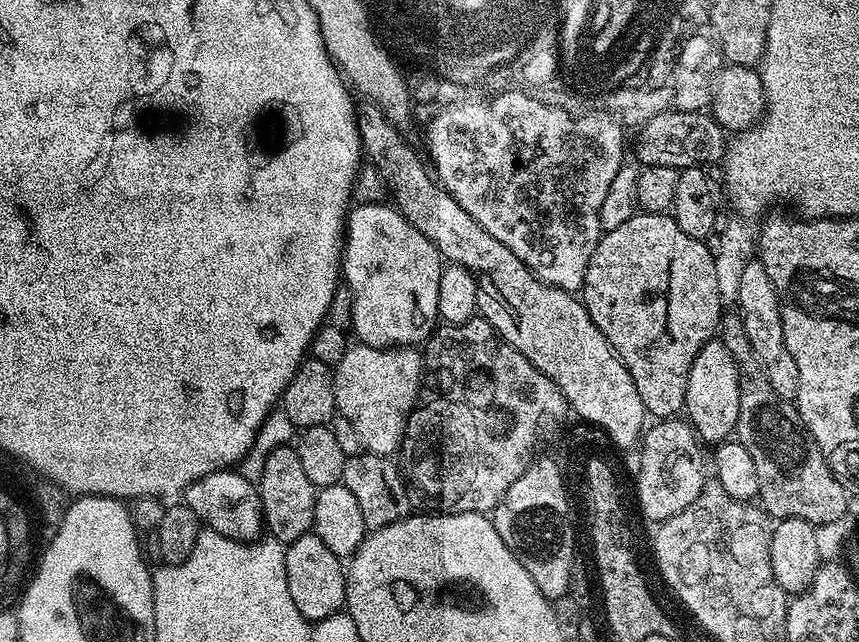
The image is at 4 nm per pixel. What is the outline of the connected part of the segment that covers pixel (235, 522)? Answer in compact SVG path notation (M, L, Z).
M235 469L212 471L202 476L184 490L182 498L187 507L193 510L195 516L211 532L245 542L257 539L261 535L263 512L259 489L255 483L246 480Z

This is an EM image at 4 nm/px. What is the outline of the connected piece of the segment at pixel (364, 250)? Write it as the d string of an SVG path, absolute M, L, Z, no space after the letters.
M391 203L359 204L346 217L346 239L342 257L342 280L353 294L351 331L361 344L375 348L420 346L438 324L438 282L442 257L426 234L418 234Z

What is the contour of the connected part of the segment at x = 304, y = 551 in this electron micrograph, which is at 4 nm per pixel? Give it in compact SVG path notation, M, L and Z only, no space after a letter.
M314 534L298 538L285 547L284 561L290 598L294 598L294 606L298 606L298 614L302 614L305 620L315 622L322 618L330 618L330 614L345 607L346 568L341 557L334 555L326 546L326 542L322 542L322 538Z

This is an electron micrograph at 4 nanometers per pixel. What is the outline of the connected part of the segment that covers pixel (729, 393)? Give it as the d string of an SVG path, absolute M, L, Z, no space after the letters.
M719 338L706 341L688 371L686 398L683 406L688 423L695 428L696 435L705 445L723 444L735 433L741 379L741 365L737 364L727 346Z

